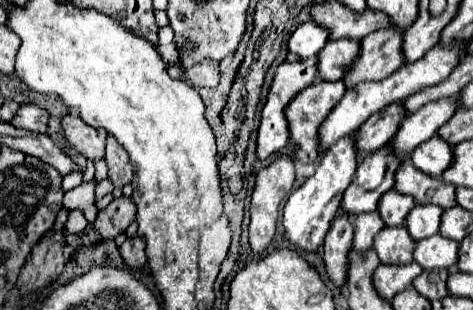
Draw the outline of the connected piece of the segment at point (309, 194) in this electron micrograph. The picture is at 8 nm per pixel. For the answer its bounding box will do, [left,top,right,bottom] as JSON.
[284,138,356,252]

